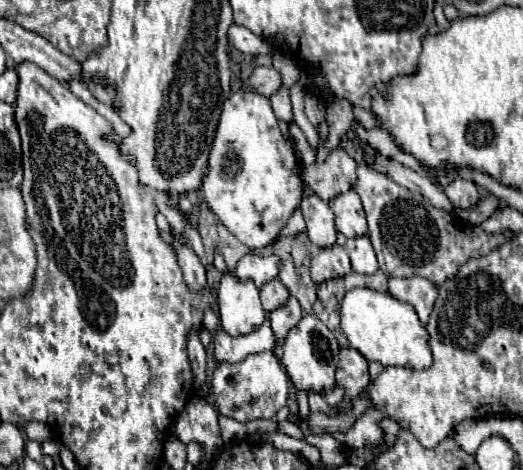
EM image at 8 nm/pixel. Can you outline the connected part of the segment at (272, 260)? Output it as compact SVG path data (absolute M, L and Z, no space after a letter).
M249 252L239 260L235 274L239 274L239 278L251 278L257 286L263 286L263 282L277 278L279 268L281 268L281 260L277 254L259 256Z

